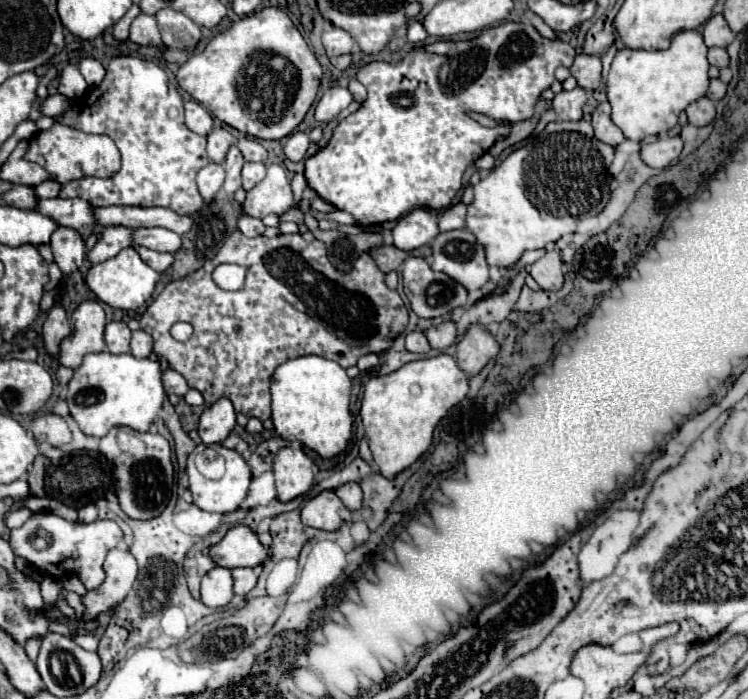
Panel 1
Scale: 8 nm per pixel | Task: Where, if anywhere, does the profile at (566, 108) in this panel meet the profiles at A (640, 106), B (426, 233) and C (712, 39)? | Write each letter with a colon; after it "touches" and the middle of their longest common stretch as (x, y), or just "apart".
A: apart
B: apart
C: apart

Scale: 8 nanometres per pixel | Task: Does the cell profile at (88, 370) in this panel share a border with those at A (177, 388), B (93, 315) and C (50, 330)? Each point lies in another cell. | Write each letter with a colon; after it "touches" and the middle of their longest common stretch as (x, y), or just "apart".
A: touches (162, 383)
B: touches (86, 354)
C: apart

